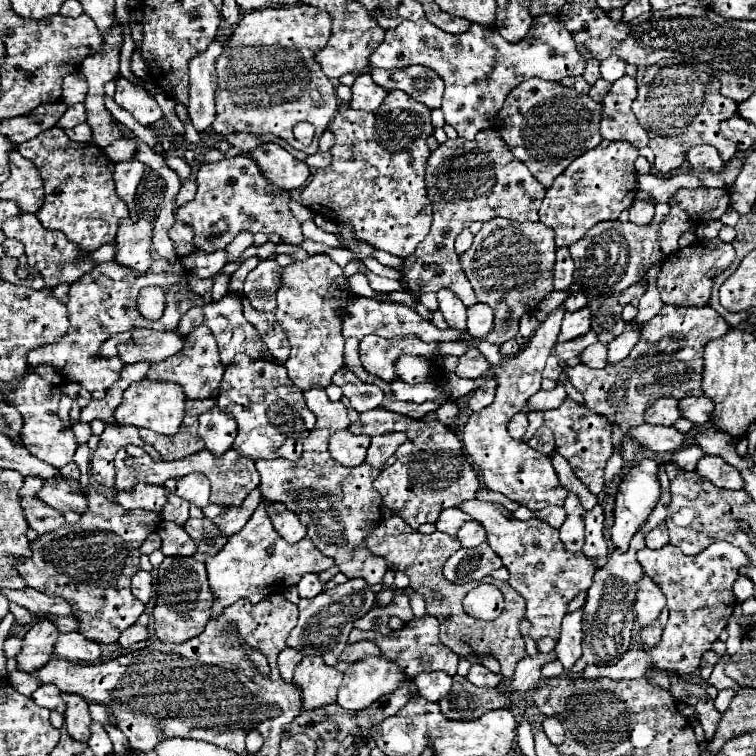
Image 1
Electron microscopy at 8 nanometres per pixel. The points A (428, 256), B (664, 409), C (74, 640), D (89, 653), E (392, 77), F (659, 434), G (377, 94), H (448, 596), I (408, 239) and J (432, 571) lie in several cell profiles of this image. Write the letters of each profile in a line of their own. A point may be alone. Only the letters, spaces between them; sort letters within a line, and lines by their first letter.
A
B
C D
E
F
G
H J
I

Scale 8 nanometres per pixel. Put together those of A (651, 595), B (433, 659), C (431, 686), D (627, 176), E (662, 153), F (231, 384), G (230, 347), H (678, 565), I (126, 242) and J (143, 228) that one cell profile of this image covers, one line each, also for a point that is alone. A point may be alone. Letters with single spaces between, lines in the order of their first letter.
A
B
C
D
E
F
G
H
I J

